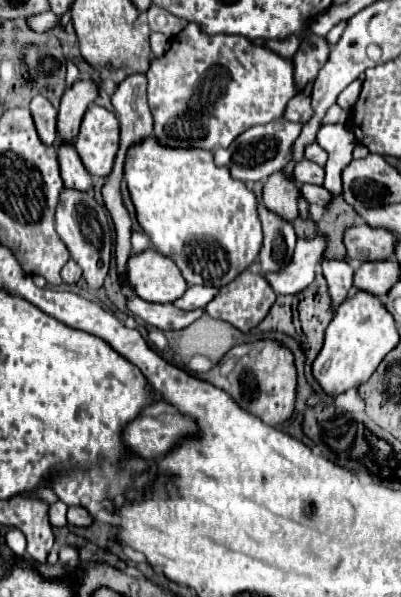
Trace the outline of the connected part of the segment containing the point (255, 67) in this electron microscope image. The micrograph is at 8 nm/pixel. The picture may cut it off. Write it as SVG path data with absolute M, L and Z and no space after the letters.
M190 22L180 34L172 38L164 56L152 58L146 76L148 104L154 116L154 136L166 146L190 146L204 150L226 148L246 128L282 118L288 100L298 94L294 64L290 58L274 54L264 46L256 46L242 36L208 36L194 22Z

